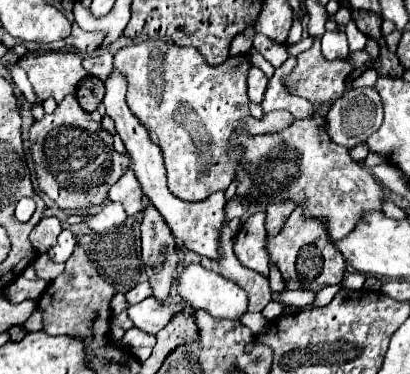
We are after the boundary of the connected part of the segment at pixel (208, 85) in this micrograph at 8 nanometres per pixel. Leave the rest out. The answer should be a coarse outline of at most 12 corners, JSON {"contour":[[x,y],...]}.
{"contour":[[194,47],[120,49],[128,107],[158,135],[182,201],[226,191],[248,111],[248,57],[212,67]]}

